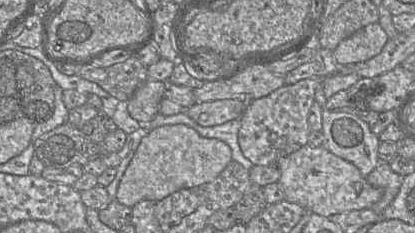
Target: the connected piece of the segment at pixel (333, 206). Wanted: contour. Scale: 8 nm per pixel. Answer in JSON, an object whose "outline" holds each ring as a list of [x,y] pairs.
{"outline":[[[305,144],[281,158],[276,166],[280,172],[278,183],[284,192],[284,200],[324,217],[372,208],[381,198],[381,190],[370,185],[355,165],[334,155],[322,145],[310,147]]]}

